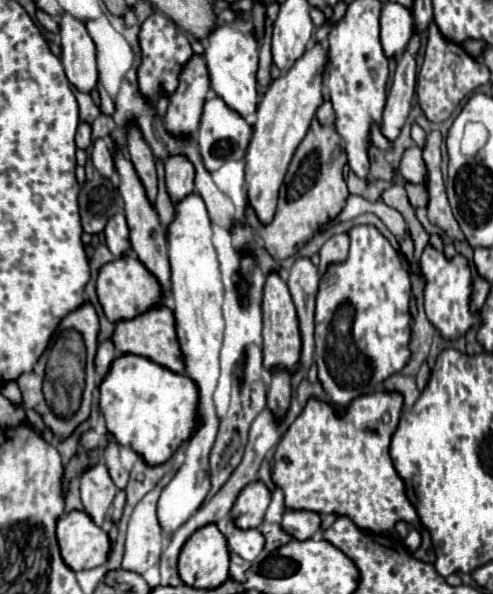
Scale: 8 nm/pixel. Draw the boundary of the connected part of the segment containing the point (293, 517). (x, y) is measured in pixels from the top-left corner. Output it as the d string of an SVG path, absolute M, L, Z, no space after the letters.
M285 511L281 527L295 539L311 539L321 529L321 515L315 511Z

